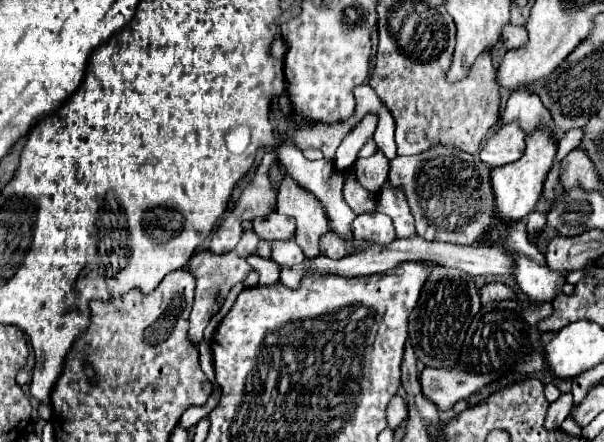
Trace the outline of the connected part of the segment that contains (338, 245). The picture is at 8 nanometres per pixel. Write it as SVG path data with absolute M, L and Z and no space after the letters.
M334 230L326 232L326 236L322 236L322 256L330 256L330 258L348 256L344 242L338 238L338 234L334 234Z

